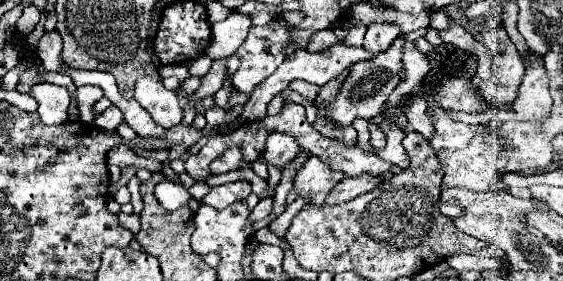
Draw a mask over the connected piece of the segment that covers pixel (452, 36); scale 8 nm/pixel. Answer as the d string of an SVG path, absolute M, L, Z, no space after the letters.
M450 22L448 30L440 30L438 34L440 34L440 40L444 44L452 44L452 46L462 48L462 50L472 52L472 54L478 52L478 42L460 24L456 24L456 22Z

